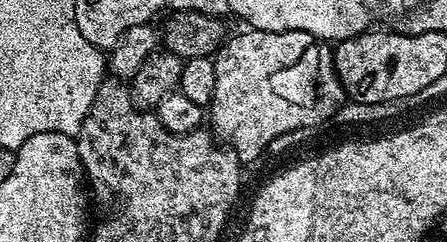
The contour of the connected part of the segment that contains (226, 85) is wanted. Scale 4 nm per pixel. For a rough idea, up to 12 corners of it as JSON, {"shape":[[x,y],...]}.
{"shape":[[248,28],[213,60],[214,136],[240,162],[325,124],[333,49]]}

